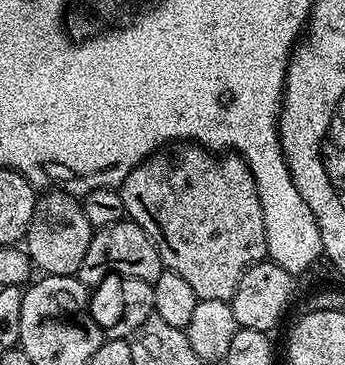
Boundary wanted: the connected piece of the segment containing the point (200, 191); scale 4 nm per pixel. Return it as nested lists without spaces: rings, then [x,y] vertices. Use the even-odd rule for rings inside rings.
[[[184,142],[179,146],[169,147],[167,150],[153,152],[124,180],[119,189],[120,197],[124,203],[127,219],[133,220],[154,242],[158,254],[162,258],[165,269],[179,274],[194,289],[197,300],[227,300],[231,301],[232,295],[238,290],[238,282],[242,282],[242,274],[246,274],[249,266],[258,260],[263,260],[268,254],[268,234],[264,227],[264,207],[258,194],[258,186],[254,182],[252,167],[238,154],[220,154],[201,148],[195,142]]]

